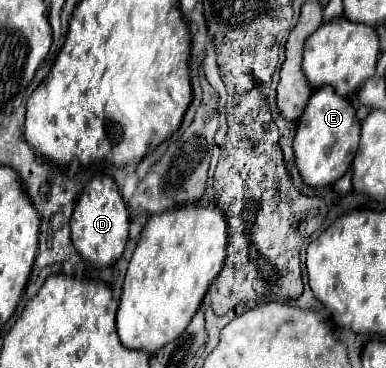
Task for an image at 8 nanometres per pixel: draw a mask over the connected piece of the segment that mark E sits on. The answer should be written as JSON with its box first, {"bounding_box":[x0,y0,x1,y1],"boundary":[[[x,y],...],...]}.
{"bounding_box":[293,86,359,188],"boundary":[[[321,86],[313,92],[305,112],[297,120],[297,134],[293,140],[295,164],[301,180],[307,186],[323,188],[339,180],[351,166],[359,146],[359,118],[347,98],[337,96],[331,86]]]}

